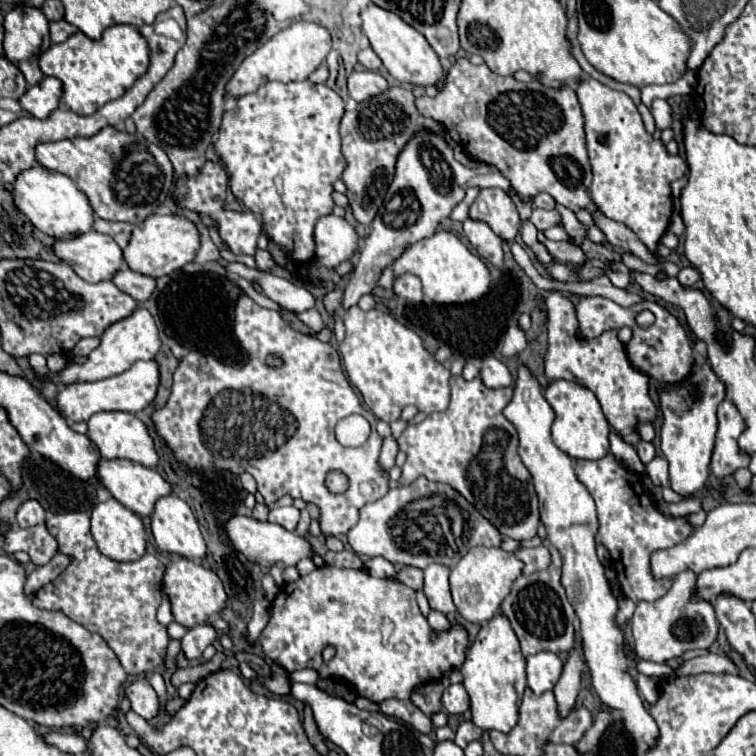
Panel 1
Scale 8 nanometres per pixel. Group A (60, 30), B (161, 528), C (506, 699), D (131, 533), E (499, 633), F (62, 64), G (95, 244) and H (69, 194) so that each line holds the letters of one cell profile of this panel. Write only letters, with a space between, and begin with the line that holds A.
A
B
C E
D
F
G
H

